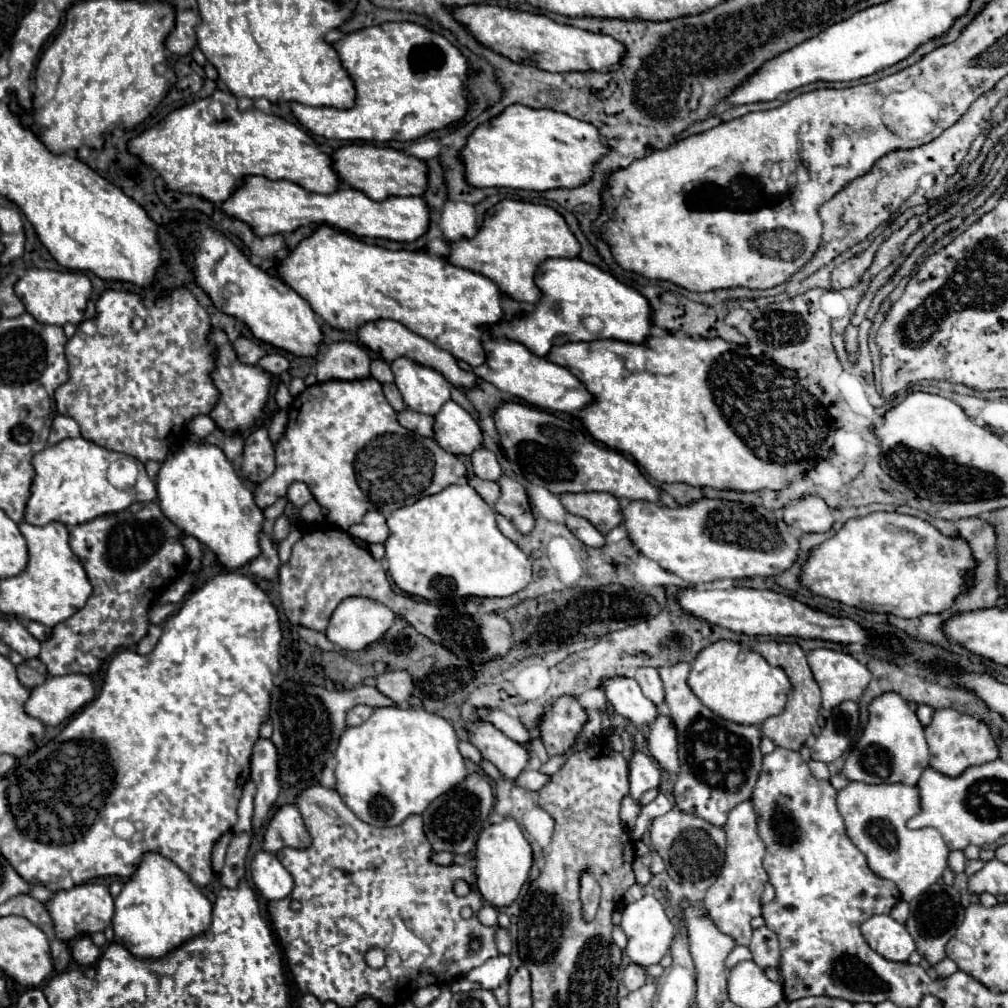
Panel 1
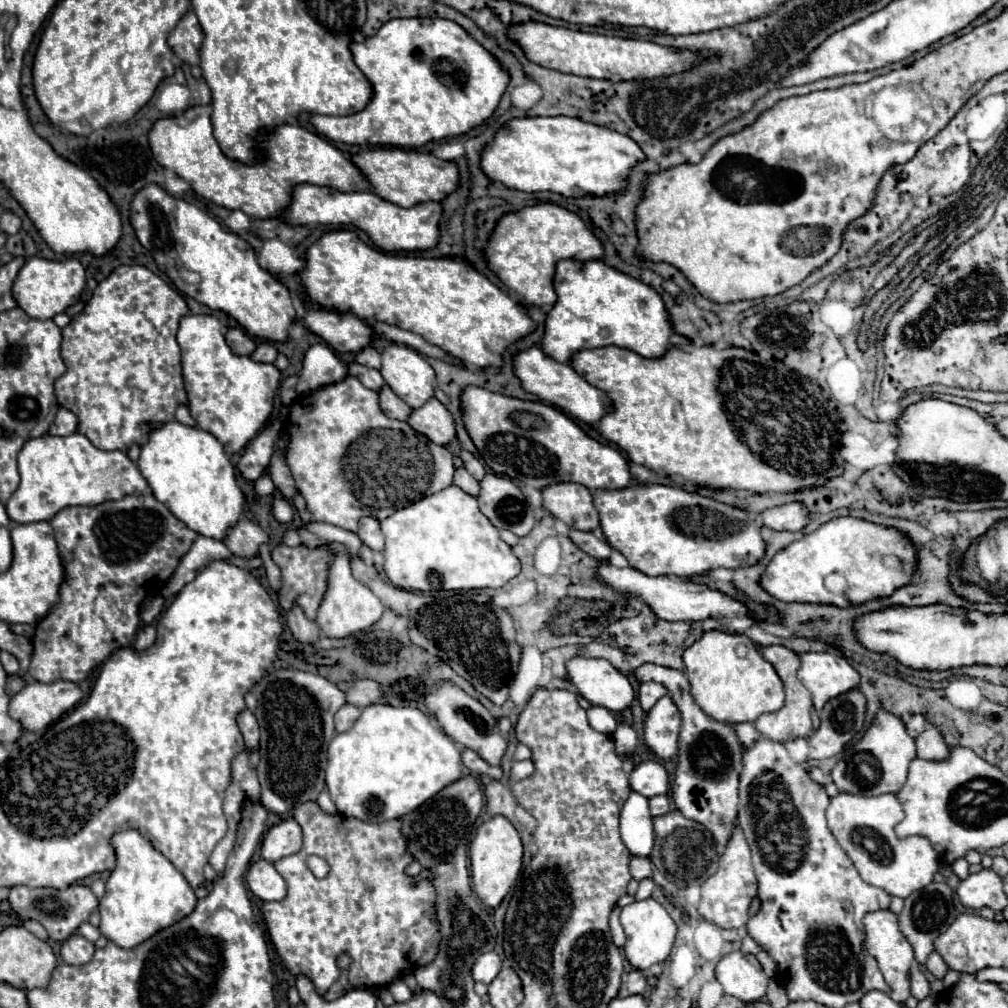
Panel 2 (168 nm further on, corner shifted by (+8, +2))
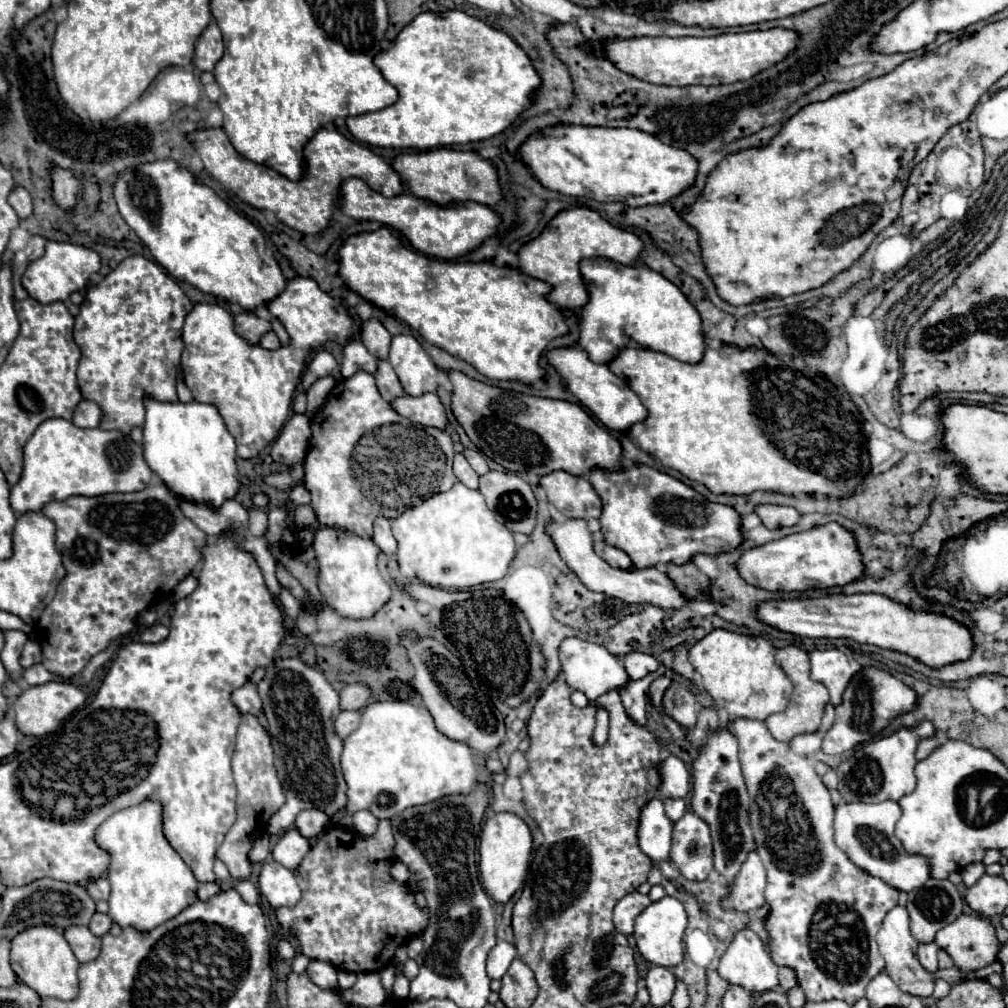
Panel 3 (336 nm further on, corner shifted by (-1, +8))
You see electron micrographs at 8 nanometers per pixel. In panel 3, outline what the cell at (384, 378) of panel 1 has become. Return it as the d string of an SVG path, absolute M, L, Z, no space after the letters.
M377 317L363 321L361 341L363 341L363 345L367 347L367 351L371 355L375 355L377 359L387 359L389 345L391 345L391 335Z

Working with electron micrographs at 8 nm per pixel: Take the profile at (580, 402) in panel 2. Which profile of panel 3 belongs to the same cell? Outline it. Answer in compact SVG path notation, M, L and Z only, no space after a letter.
M553 349L547 353L547 359L563 377L563 383L567 385L569 393L573 393L607 429L629 431L635 423L647 419L647 409L641 405L639 397L631 391L631 387L623 379L619 379L607 365L593 363L583 349Z

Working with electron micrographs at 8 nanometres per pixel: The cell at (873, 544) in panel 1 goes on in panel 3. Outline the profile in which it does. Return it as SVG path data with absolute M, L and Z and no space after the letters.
M827 523L743 551L743 555L737 561L737 571L749 585L767 591L789 593L851 583L863 575L863 563L855 545L855 537L841 525Z

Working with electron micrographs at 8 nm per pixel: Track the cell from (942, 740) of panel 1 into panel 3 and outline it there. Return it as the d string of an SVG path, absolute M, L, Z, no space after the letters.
M933 737L933 739L921 739L921 741L919 741L919 747L917 747L917 751L915 751L917 761L927 759L927 755L931 755L931 751L933 751L937 745L939 745L939 743L937 743L935 737Z

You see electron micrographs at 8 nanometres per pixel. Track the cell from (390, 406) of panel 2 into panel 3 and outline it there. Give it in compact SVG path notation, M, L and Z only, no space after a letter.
M381 359L381 361L377 363L377 371L375 371L373 377L375 377L377 389L379 389L379 393L381 393L381 397L383 397L385 401L393 401L395 397L405 395L405 391L403 391L403 387L401 387L401 383L399 383L399 379L397 379L393 367L391 367L385 359Z

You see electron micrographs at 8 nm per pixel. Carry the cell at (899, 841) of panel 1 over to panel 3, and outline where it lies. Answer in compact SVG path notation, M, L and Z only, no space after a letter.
M895 801L881 803L841 803L835 809L835 843L845 855L869 875L885 881L897 891L913 891L923 887L931 869L925 857L907 855L901 841L895 837L895 823L901 817L901 807Z

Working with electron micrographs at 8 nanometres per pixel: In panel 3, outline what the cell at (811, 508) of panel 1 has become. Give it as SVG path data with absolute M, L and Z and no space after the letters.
M757 505L755 513L759 515L761 523L767 529L779 529L779 527L789 527L799 521L799 511L793 507L781 507L781 505Z

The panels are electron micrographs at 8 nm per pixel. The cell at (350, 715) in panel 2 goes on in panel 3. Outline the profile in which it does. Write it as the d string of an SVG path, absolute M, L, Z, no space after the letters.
M343 711L343 713L339 713L339 717L335 721L337 735L341 739L345 739L347 735L351 735L359 727L359 721L361 721L361 713L359 711Z

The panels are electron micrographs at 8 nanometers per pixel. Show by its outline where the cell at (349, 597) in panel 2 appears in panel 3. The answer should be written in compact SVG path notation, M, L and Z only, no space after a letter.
M323 527L315 531L313 549L319 563L319 591L323 601L341 617L367 619L389 601L391 587L377 569L379 547L371 539L361 539L343 529Z

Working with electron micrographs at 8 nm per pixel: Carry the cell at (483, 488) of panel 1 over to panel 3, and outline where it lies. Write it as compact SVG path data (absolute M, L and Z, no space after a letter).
M457 453L455 459L453 459L453 471L455 471L457 479L459 479L463 485L467 485L469 489L477 489L477 485L479 485L479 475L471 469L471 465L467 463L467 459L465 459L461 453Z

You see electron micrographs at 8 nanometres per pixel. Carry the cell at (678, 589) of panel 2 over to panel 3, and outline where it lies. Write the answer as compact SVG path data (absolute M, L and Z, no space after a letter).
M551 519L545 525L545 533L555 543L565 565L579 577L579 581L587 589L605 593L607 597L617 597L625 603L651 603L651 605L661 607L661 609L677 609L685 603L685 597L679 593L675 583L659 569L647 567L647 569L621 571L621 569L613 569L607 561L603 561L593 549L593 535L591 535L585 519L567 519L563 523Z

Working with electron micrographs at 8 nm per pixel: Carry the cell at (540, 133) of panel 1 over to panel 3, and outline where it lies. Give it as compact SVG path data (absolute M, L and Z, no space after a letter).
M557 125L531 135L521 145L519 157L547 189L595 201L619 201L629 207L663 205L675 199L695 185L699 167L691 153L665 145L649 133L581 125Z

